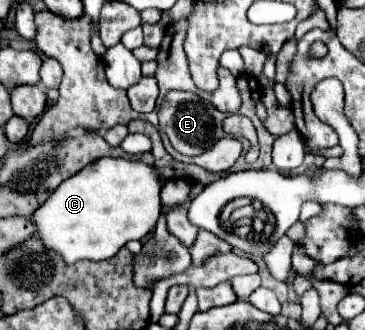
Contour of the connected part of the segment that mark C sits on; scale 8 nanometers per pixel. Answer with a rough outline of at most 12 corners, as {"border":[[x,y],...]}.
{"border":[[100,157],[32,215],[68,265],[154,231],[162,177]]}

